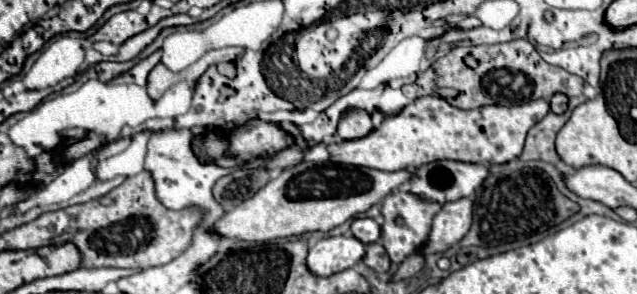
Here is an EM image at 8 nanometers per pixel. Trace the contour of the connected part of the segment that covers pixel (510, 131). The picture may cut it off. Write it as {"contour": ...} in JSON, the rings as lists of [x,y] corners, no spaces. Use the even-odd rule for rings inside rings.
{"contour":[[[419,97],[411,101],[399,115],[387,117],[381,127],[371,131],[367,137],[359,141],[341,141],[341,145],[331,143],[329,153],[337,163],[379,171],[415,171],[419,165],[439,159],[503,165],[519,159],[529,129],[547,113],[547,101],[529,101],[515,107],[487,105],[463,111],[449,105],[443,97]]]}

